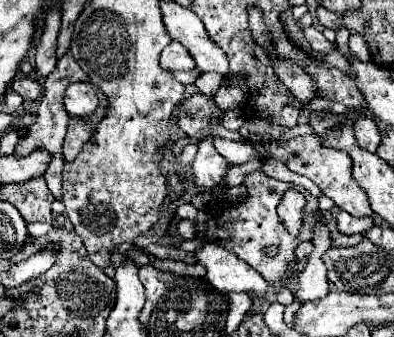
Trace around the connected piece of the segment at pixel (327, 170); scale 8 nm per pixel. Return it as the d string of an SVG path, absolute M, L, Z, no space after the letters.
M304 135L304 137L294 137L292 141L270 141L266 145L262 143L252 143L252 147L264 155L264 157L274 157L286 163L286 167L294 173L300 173L308 179L312 179L320 191L330 197L340 209L348 211L354 217L374 217L374 211L370 209L370 203L366 199L366 193L358 183L354 183L352 177L352 159L344 151L336 151L330 147L322 147L320 139L314 139L314 135Z

